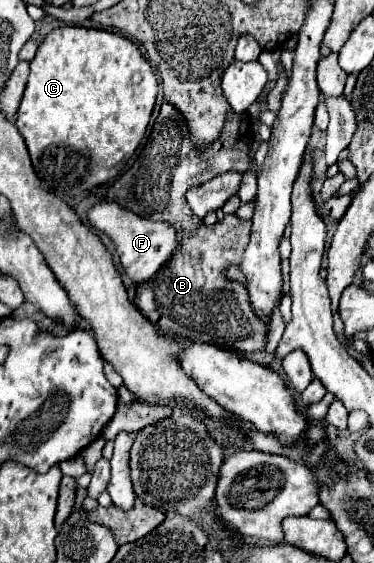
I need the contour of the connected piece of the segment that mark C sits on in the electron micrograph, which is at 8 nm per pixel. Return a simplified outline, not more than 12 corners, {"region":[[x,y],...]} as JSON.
{"region":[[52,30],[16,114],[54,194],[112,182],[158,95],[140,48]]}

